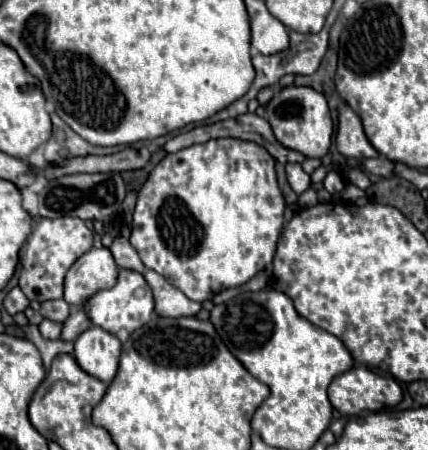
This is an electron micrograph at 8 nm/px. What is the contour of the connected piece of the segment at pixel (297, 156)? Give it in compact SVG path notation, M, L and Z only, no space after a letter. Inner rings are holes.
M244 113L236 119L226 119L226 121L212 123L212 125L200 125L192 131L186 131L186 133L172 137L170 141L164 143L162 149L166 153L176 153L176 151L186 149L194 143L206 143L214 137L238 137L244 141L254 141L254 143L262 145L280 163L290 163L290 161L302 163L306 159L302 153L286 149L284 145L280 145L270 129L270 123L262 117L258 117L256 113Z

